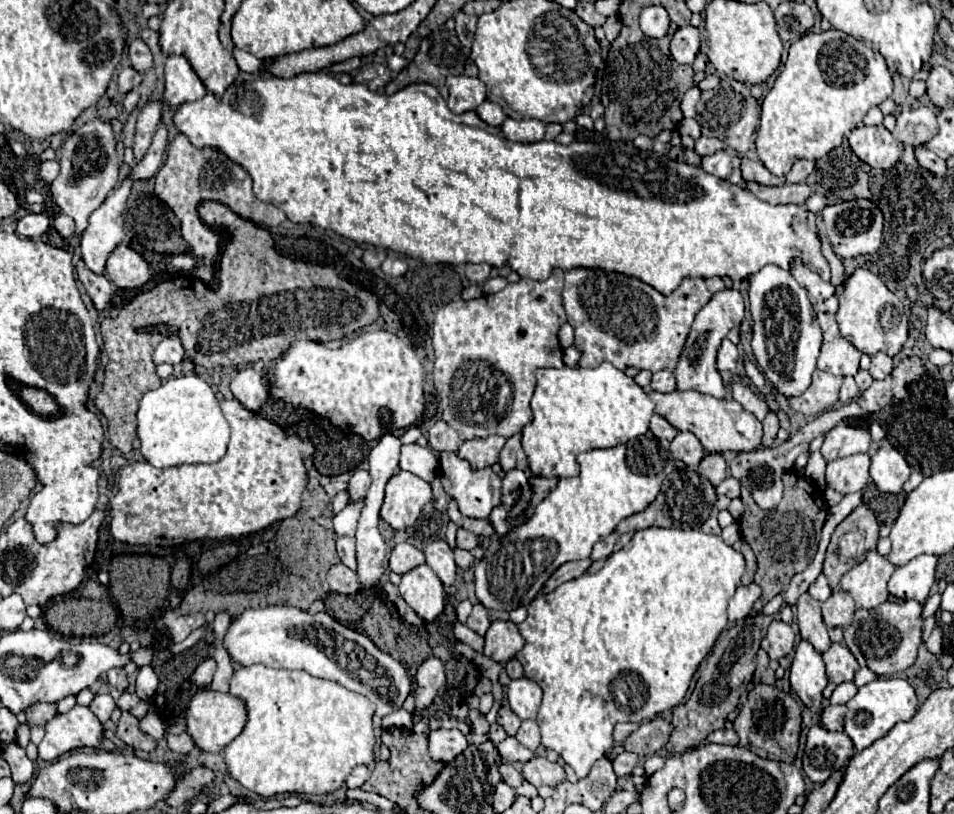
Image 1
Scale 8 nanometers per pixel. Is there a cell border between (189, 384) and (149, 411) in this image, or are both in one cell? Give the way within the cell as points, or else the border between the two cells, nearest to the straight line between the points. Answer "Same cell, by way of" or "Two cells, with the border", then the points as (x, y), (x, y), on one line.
Same cell, by way of (164, 403)

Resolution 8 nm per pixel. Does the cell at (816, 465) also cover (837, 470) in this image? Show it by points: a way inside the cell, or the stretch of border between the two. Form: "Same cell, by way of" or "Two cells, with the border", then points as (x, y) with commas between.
Two cells, with the border (827, 462), (827, 467), (825, 470), (825, 480), (827, 486)

